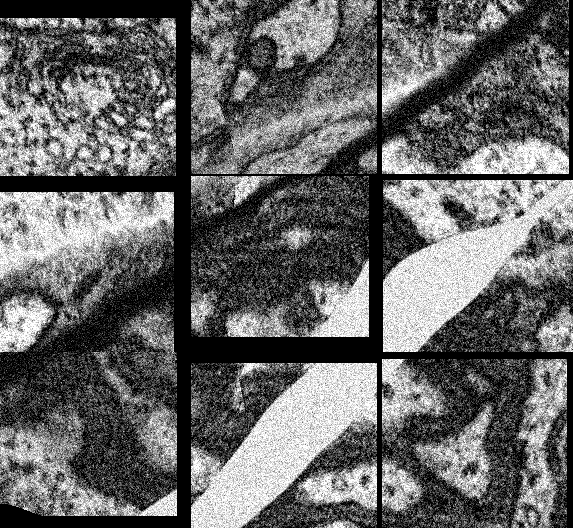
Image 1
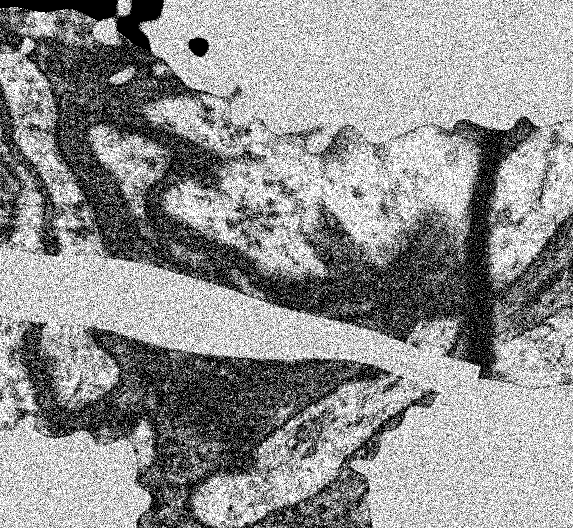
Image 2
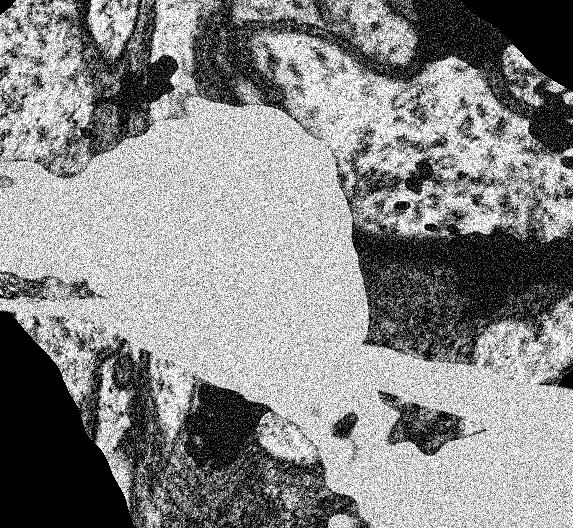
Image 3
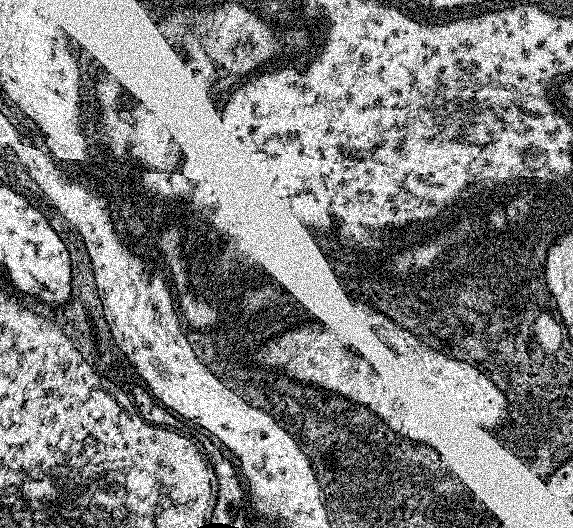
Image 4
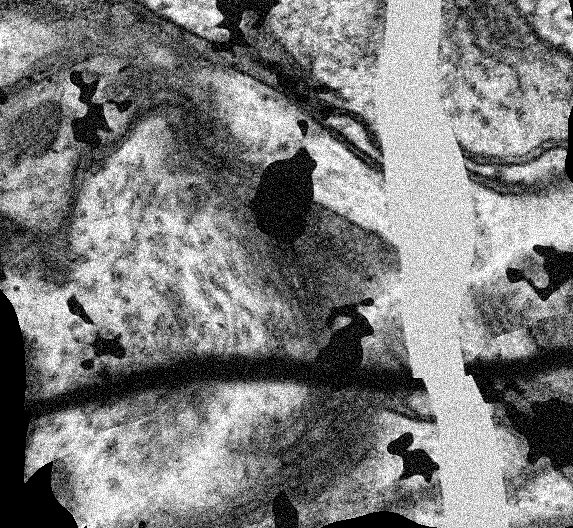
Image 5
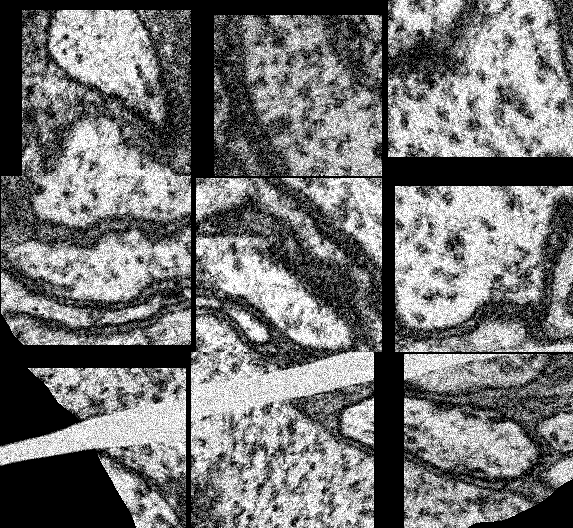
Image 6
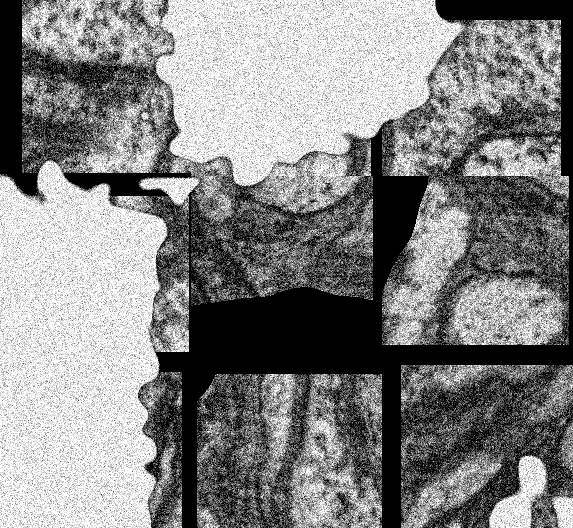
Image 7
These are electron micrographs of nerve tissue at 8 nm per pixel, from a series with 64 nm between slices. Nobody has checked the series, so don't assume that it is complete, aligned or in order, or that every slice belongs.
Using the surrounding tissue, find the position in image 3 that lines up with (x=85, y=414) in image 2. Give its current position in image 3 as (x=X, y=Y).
(x=465, y=429)

